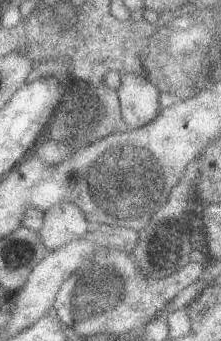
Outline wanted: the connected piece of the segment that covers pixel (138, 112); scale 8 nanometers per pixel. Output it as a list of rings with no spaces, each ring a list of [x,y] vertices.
[[[120,74],[120,84],[116,90],[120,113],[122,119],[130,129],[134,129],[148,123],[160,110],[158,104],[159,92],[153,82],[149,82],[146,77],[138,77],[136,74]]]

